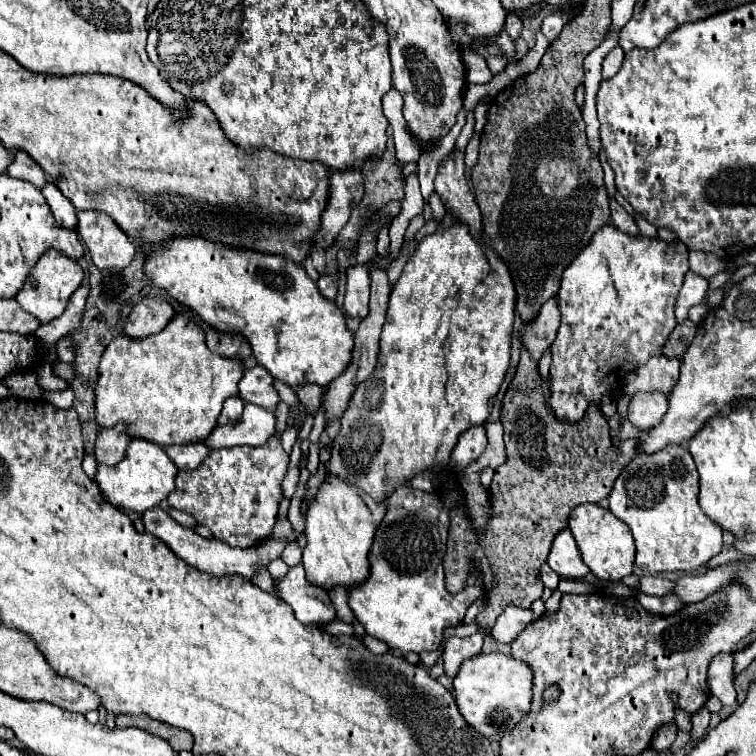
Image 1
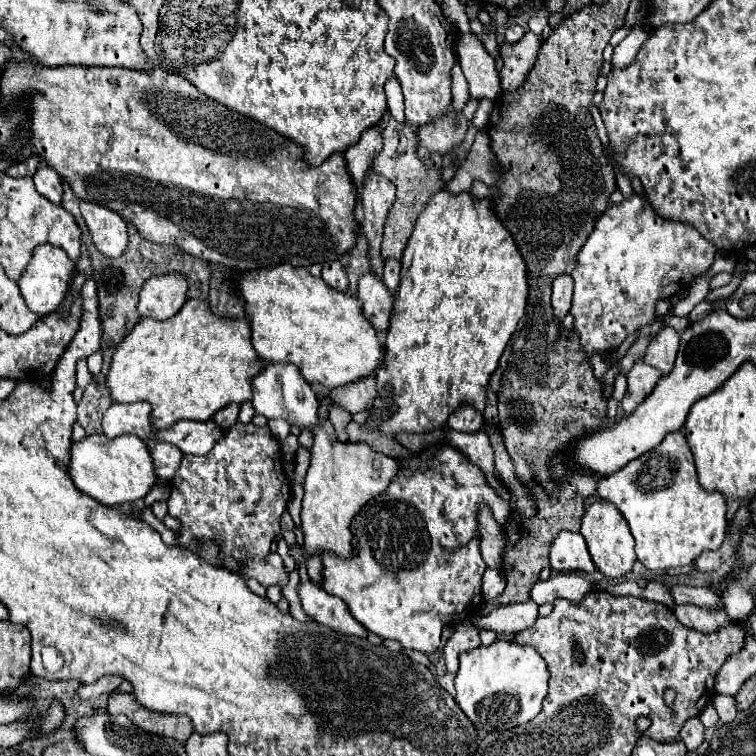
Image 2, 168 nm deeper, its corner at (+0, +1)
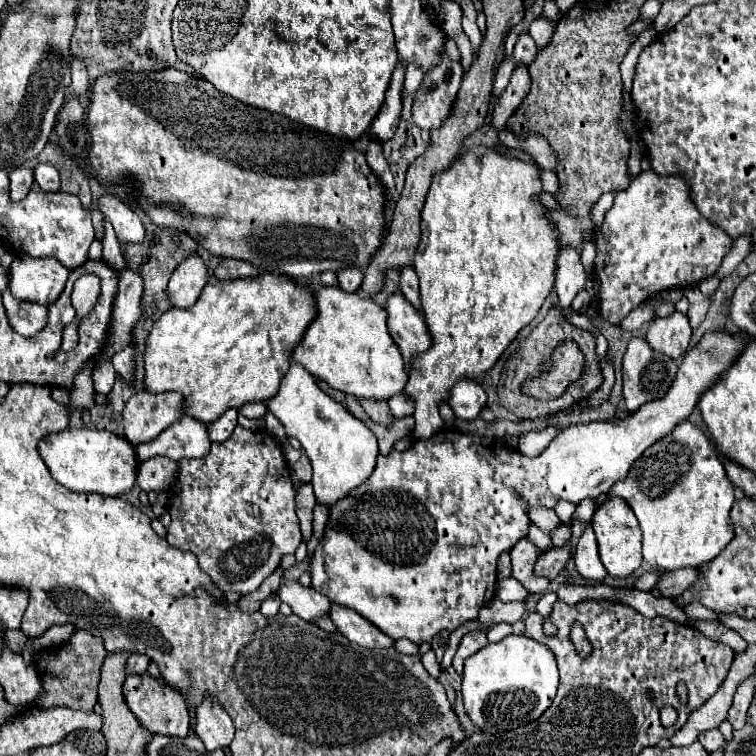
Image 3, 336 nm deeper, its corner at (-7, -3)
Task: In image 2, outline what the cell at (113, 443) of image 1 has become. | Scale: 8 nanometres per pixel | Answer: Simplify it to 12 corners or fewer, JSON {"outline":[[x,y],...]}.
{"outline":[[147,402],[111,404],[103,416],[103,434],[139,434],[149,438]]}

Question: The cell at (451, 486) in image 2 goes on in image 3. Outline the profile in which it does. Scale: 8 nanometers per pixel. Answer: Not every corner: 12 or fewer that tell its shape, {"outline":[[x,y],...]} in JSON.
{"outline":[[746,338],[536,458],[442,430],[330,510],[314,590],[432,642],[494,598],[526,506],[606,494]]}

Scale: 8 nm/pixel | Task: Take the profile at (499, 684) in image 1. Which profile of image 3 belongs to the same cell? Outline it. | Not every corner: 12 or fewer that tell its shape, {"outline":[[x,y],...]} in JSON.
{"outline":[[510,634],[466,660],[464,708],[500,734],[538,720],[554,654]]}

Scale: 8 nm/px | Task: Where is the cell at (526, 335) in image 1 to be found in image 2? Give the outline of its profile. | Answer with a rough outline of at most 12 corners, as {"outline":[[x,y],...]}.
{"outline":[[559,274],[551,304],[557,318],[571,310],[573,278]]}

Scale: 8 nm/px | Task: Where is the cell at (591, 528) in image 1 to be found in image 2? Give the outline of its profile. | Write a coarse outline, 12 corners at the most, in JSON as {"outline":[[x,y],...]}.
{"outline":[[611,502],[585,510],[581,534],[603,576],[637,560],[633,534]]}

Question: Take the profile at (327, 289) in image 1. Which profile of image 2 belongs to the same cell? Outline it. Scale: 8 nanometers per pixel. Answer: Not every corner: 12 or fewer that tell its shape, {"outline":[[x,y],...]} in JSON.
{"outline":[[341,260],[325,262],[321,278],[345,292],[349,278]]}

